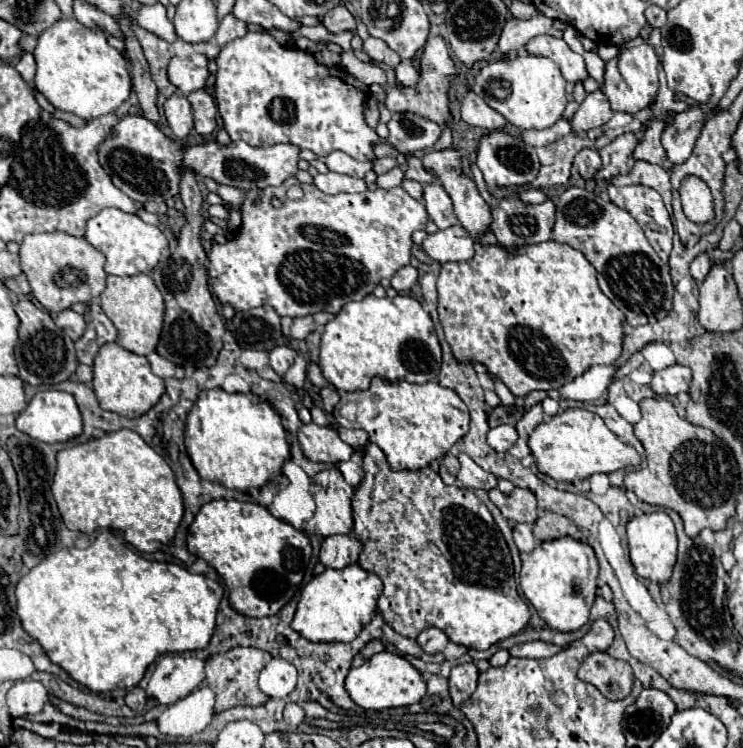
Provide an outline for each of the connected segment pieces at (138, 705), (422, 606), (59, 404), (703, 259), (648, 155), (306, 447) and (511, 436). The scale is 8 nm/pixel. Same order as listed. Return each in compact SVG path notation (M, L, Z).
M132 687L128 693L126 693L126 705L134 711L144 711L146 707L146 693L142 687Z
M370 443L364 455L364 479L352 495L352 519L352 537L364 547L358 565L374 567L374 573L382 579L384 589L378 597L378 611L402 637L416 639L420 631L438 627L452 643L484 651L520 633L530 621L528 605L516 589L508 545L488 507L470 489L444 485L440 475L430 467L420 471L392 471L384 453Z
M52 389L52 391L42 391L34 395L28 407L16 417L16 427L26 435L30 435L32 439L40 439L44 443L62 443L82 435L82 415L70 393Z
M702 253L702 255L698 255L698 257L692 261L692 265L690 265L690 275L694 277L696 283L702 283L704 277L708 275L708 271L710 271L710 261L708 261L708 257Z
M652 121L652 125L644 131L636 151L634 151L634 159L644 159L648 163L658 163L662 165L666 161L662 143L660 143L660 135L664 131L664 123L662 121Z
M316 423L302 425L298 431L298 441L304 457L316 463L336 465L340 461L348 461L354 453L354 449L346 445L334 429L318 427Z
M498 425L488 431L488 445L496 451L508 451L516 443L516 427L514 425Z

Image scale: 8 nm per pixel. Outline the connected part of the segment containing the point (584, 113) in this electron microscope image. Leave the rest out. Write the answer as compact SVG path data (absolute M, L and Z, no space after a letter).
M594 91L586 95L586 99L580 103L578 111L570 119L570 127L574 133L588 131L594 127L602 127L612 117L610 103L602 91Z

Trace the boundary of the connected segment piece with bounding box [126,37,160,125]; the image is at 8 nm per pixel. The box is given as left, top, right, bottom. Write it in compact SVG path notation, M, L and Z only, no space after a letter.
M126 37L126 53L130 57L130 73L132 73L134 93L140 99L140 107L144 111L144 117L158 125L160 123L160 115L158 115L158 107L156 107L158 89L152 81L148 61L142 55L142 47L134 37Z

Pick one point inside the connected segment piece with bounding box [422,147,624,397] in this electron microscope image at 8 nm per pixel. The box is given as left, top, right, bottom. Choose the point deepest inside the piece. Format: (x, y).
(536, 319)

